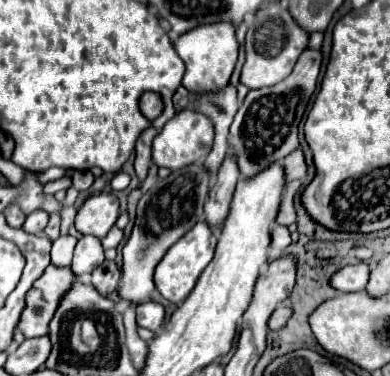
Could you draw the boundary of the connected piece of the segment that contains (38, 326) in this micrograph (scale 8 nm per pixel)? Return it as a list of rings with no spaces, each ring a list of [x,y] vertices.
[[[51,264],[33,284],[33,288],[27,292],[25,308],[19,320],[19,330],[25,334],[25,338],[47,334],[49,320],[53,318],[65,290],[71,288],[71,282],[73,272],[69,268],[55,268]]]

